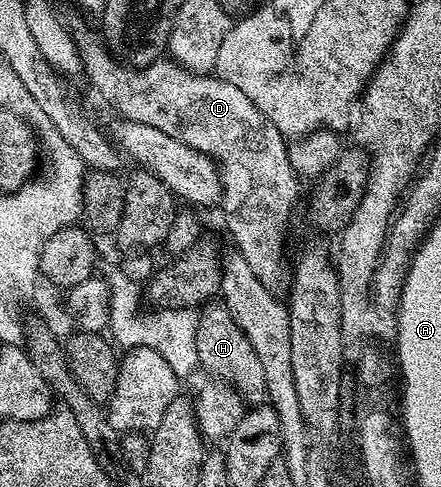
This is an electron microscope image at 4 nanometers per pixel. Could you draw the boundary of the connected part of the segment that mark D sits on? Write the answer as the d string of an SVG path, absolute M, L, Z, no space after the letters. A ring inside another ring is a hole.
M94 29L77 30L76 33L78 53L82 57L82 73L90 80L91 87L112 108L118 109L119 118L148 123L148 127L156 127L156 131L164 131L172 135L172 139L180 139L180 143L207 153L218 162L222 174L220 210L226 216L226 229L234 240L233 248L248 261L264 287L273 291L285 290L291 280L292 269L289 264L286 266L286 261L282 258L282 232L285 231L286 224L290 221L290 212L298 201L300 184L300 178L290 162L287 138L254 106L252 99L248 99L248 95L240 91L240 87L232 87L232 83L228 83L223 77L192 73L173 59L159 59L151 65L131 67L110 52L99 30Z

